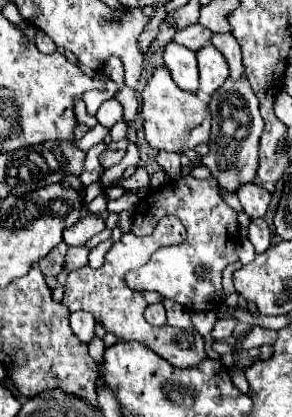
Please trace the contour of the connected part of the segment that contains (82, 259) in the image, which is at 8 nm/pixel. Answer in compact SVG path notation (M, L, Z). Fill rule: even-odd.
M80 246L80 248L68 248L66 256L64 256L64 268L62 268L62 276L64 278L70 270L76 270L78 266L86 266L88 264L88 248Z

